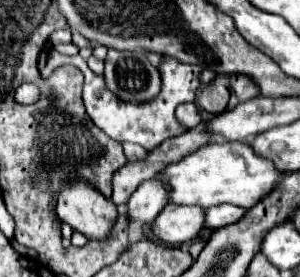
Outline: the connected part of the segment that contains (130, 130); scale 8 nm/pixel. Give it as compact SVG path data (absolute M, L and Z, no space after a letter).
M50 51L48 55L48 61L46 61L46 67L40 71L44 79L50 77L50 73L60 67L60 65L76 65L86 81L84 81L84 105L86 105L86 111L90 115L90 119L94 121L96 127L100 127L110 139L118 141L118 143L124 143L124 141L130 141L130 143L138 143L142 145L144 149L152 151L154 147L158 147L162 141L166 141L168 137L176 137L180 135L182 131L186 131L178 119L174 117L174 111L180 103L190 103L194 101L194 95L196 95L196 89L200 87L200 73L202 73L202 67L194 67L194 65L186 65L186 63L178 63L178 59L166 59L162 57L162 63L160 63L160 75L162 75L162 89L160 89L160 95L142 103L142 105L134 105L134 103L126 103L122 99L118 99L112 91L108 91L106 83L104 83L104 77L102 75L96 75L90 71L90 67L86 65L86 61L76 55L76 57L66 57L58 51Z

